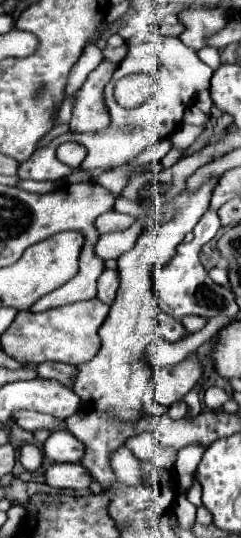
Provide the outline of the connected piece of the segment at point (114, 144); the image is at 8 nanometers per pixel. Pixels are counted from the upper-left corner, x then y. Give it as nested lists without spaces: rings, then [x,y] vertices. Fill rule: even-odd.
[[[148,34],[146,38],[130,38],[126,42],[128,46],[128,54],[126,58],[118,64],[112,80],[106,84],[106,106],[110,112],[110,124],[102,130],[102,132],[92,132],[92,134],[74,134],[74,132],[66,132],[64,136],[56,136],[50,144],[48,150],[44,150],[44,164],[34,164],[34,172],[24,172],[20,174],[22,180],[62,180],[66,176],[72,174],[72,168],[62,164],[56,158],[56,148],[62,142],[78,142],[82,146],[88,148],[88,154],[80,166],[80,170],[114,170],[120,168],[124,164],[128,164],[132,158],[136,158],[140,152],[144,152],[146,148],[154,146],[158,140],[168,138],[182,122],[184,110],[188,108],[192,96],[196,96],[196,92],[206,90],[208,82],[212,78],[212,68],[206,66],[198,54],[184,46],[178,38],[168,38],[168,36],[160,36],[160,34]],[[134,72],[144,72],[148,76],[152,76],[152,82],[156,86],[154,94],[148,98],[146,104],[138,106],[138,108],[122,108],[116,98],[114,98],[114,84],[116,80],[120,80],[120,76],[128,76]],[[124,126],[132,126],[134,130],[126,132]]]

